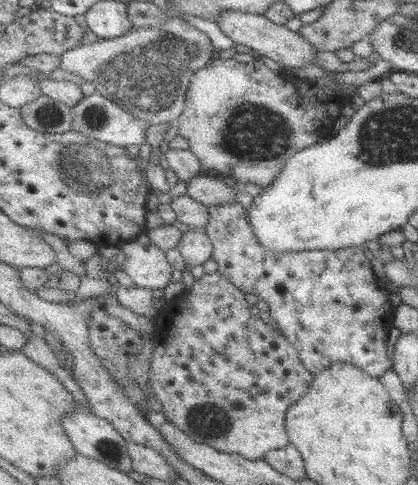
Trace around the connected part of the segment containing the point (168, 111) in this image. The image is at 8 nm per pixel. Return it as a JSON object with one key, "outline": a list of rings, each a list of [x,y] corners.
{"outline":[[[179,18],[172,19],[161,28],[133,29],[128,35],[115,39],[98,40],[93,44],[83,44],[71,49],[62,56],[60,69],[80,76],[84,82],[91,82],[95,85],[96,92],[118,103],[133,115],[155,125],[176,122],[179,119],[187,106],[186,95],[193,74],[203,69],[211,61],[211,54],[214,51],[215,47],[205,33]]]}

